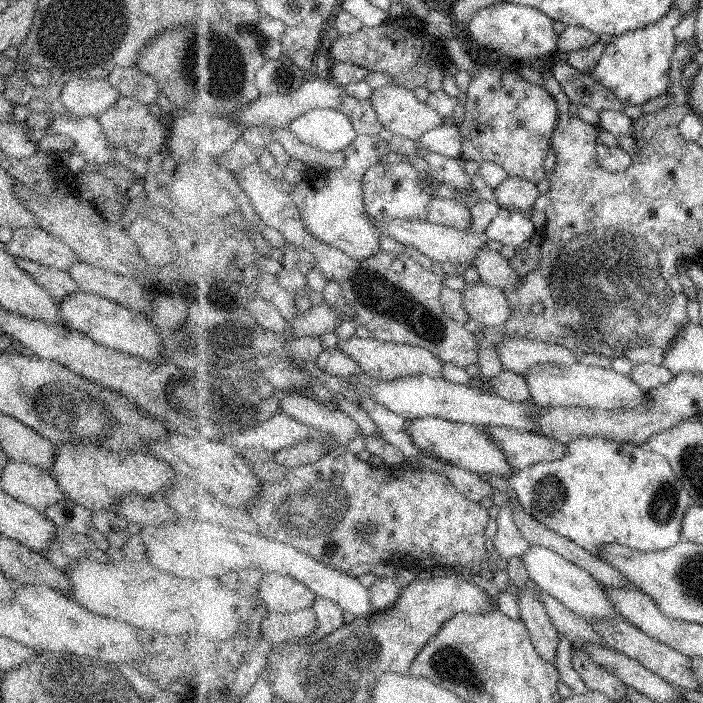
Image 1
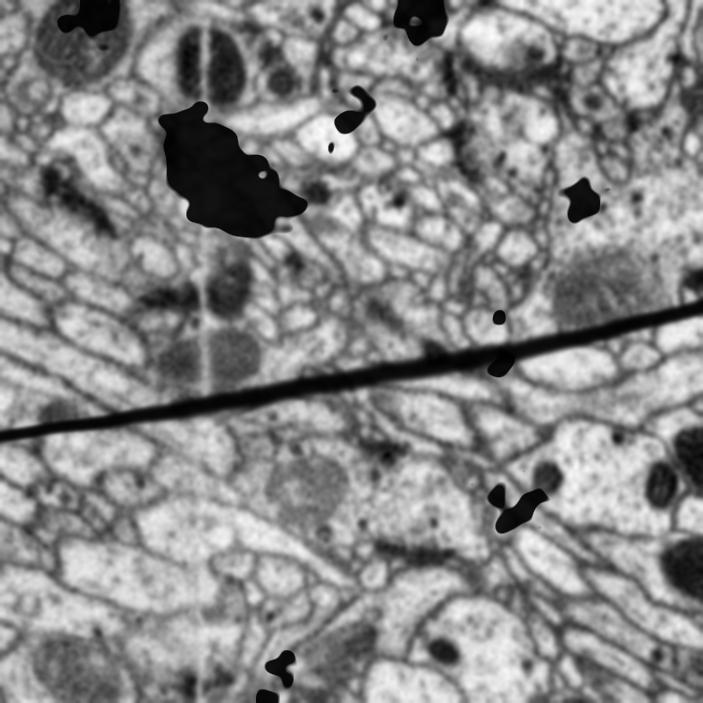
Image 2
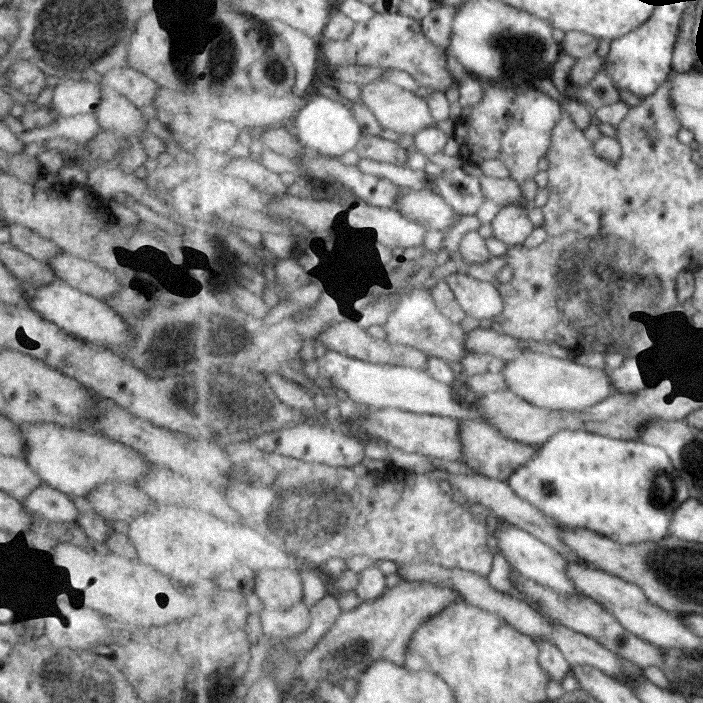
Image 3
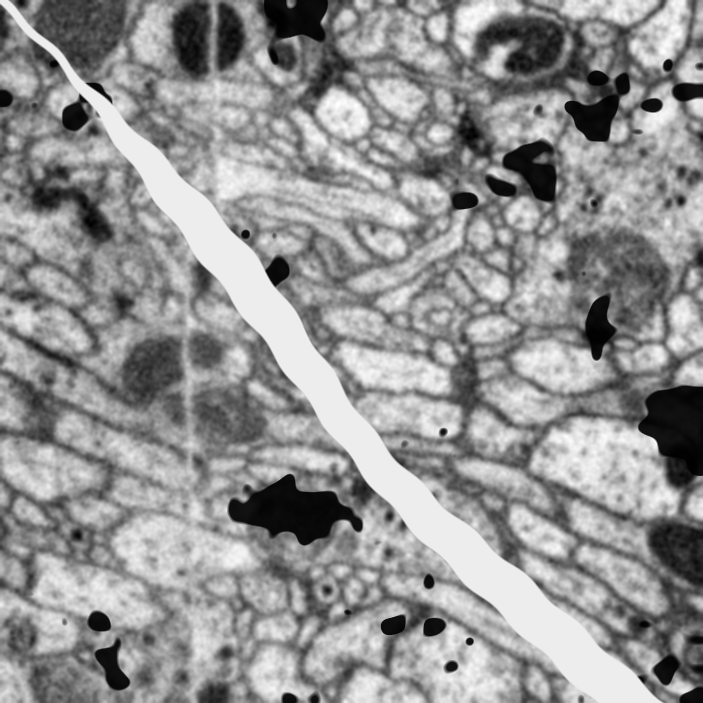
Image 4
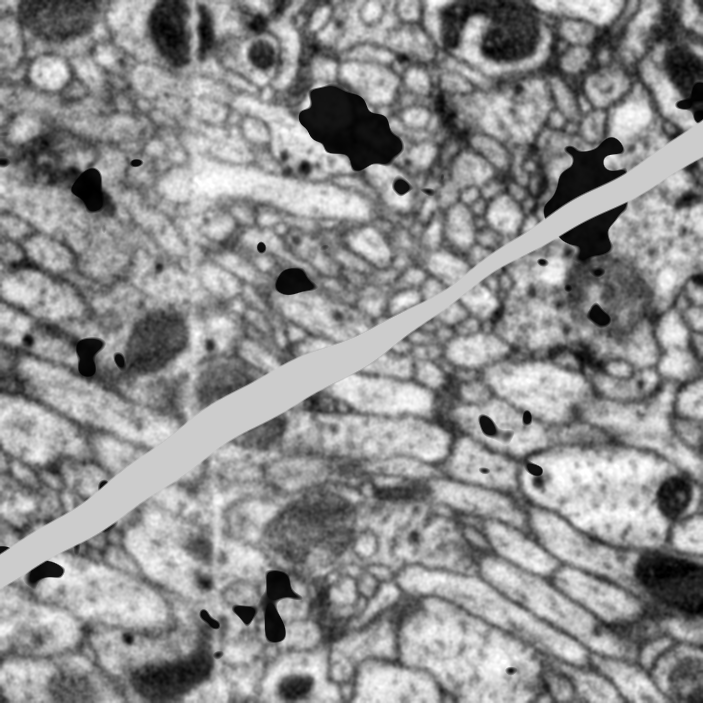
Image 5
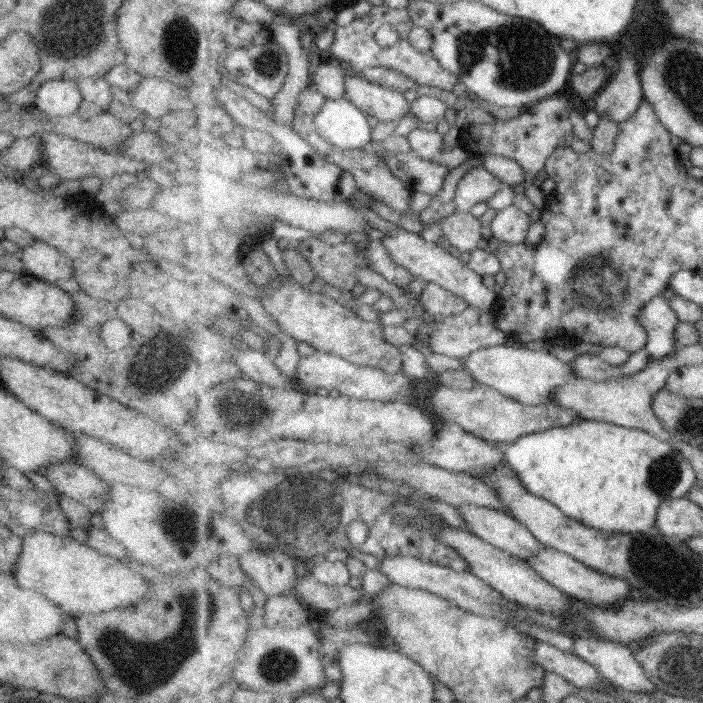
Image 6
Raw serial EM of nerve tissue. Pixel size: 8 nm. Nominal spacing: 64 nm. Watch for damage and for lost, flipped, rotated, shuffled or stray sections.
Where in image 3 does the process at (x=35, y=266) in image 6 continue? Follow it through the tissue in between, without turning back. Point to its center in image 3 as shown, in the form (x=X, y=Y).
(x=79, y=273)

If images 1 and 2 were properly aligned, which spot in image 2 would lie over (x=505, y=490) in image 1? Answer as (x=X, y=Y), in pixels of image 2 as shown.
(x=502, y=475)

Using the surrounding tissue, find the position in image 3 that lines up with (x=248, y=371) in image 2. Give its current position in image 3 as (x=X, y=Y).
(x=244, y=350)

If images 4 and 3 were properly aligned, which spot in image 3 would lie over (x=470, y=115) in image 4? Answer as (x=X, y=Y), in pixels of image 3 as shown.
(x=462, y=123)

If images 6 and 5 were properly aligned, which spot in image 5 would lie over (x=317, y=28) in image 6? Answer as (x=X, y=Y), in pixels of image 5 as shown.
(x=308, y=13)

